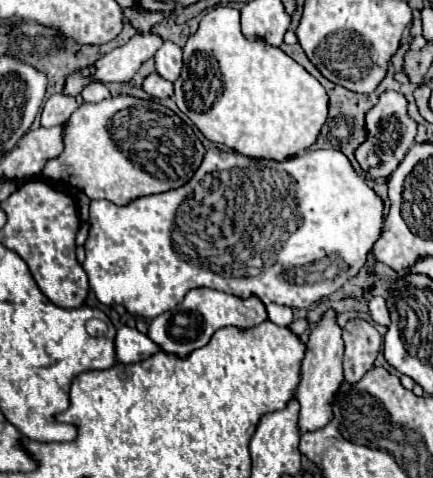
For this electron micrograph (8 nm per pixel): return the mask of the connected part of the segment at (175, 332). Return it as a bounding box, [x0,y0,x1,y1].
[148,289,268,359]

